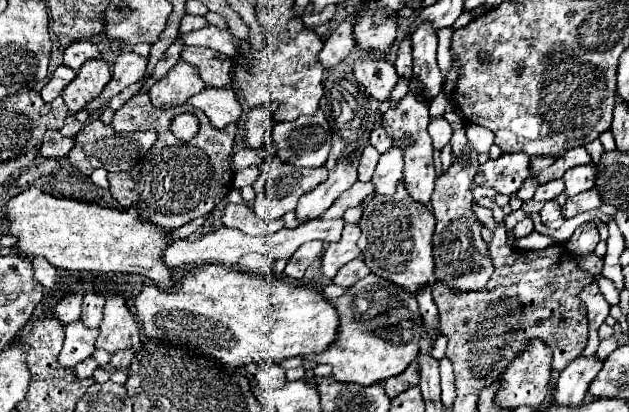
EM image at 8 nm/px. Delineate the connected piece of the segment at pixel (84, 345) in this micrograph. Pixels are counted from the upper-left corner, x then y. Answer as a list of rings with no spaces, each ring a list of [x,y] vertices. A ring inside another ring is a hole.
[[[76,321],[76,323],[68,325],[64,347],[58,355],[58,363],[66,369],[72,369],[76,363],[92,357],[96,337],[98,337],[98,331],[84,327],[82,321]]]

